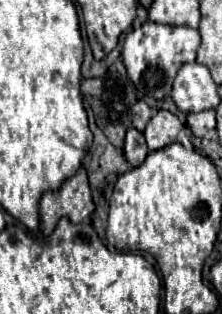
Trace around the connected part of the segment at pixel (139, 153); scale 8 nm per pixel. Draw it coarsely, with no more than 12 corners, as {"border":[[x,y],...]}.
{"border":[[127,131],[123,155],[131,167],[145,161],[149,149],[143,133]]}

